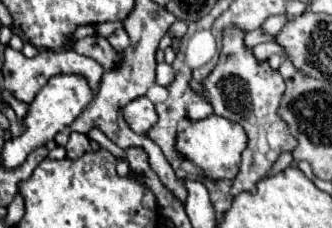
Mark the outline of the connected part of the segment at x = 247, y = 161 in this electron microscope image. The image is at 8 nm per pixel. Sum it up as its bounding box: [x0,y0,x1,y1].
[204,28,296,196]

